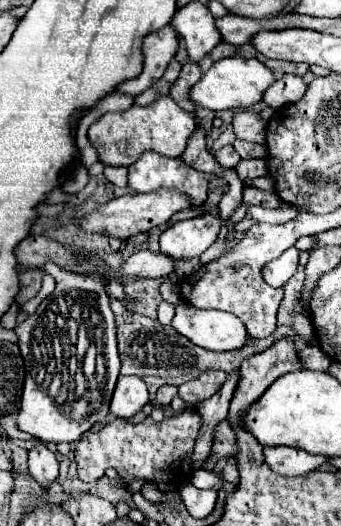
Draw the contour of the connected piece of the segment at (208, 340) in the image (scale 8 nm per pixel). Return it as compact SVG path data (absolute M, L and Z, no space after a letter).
M185 301L177 305L171 325L191 343L209 351L239 349L247 337L243 323L235 315L215 309L197 309Z

